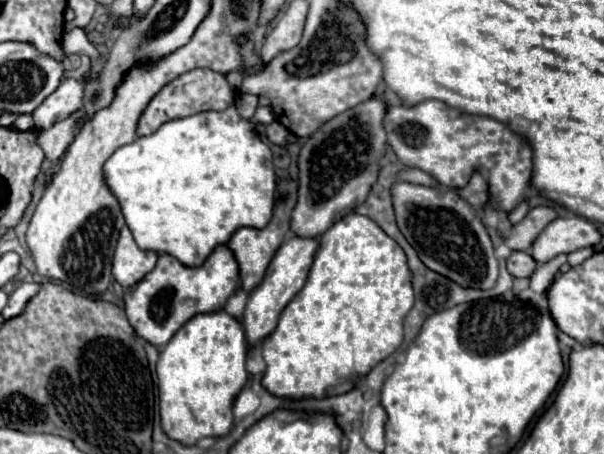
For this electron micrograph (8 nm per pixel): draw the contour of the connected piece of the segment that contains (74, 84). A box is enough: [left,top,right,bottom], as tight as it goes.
[33,77,85,129]

